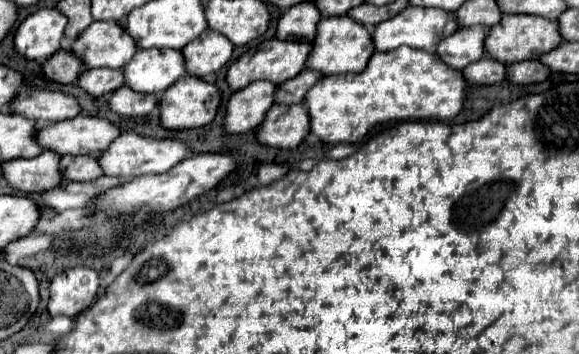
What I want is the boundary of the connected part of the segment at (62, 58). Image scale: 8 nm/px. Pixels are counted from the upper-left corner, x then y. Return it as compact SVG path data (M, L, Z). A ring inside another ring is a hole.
M57 51L57 55L51 55L45 63L43 63L43 75L49 81L61 83L61 85L69 85L77 79L79 71L81 71L81 61L77 61L77 57L73 57L69 51Z

